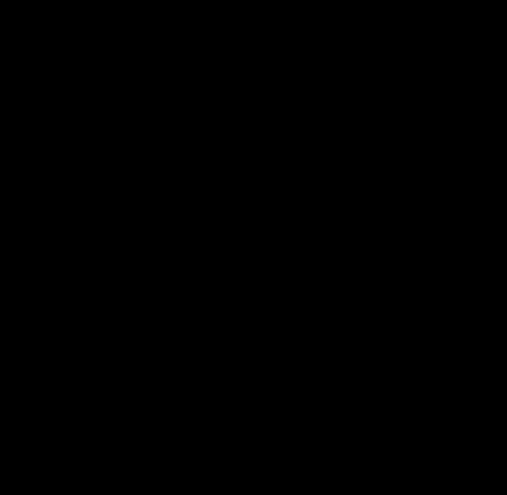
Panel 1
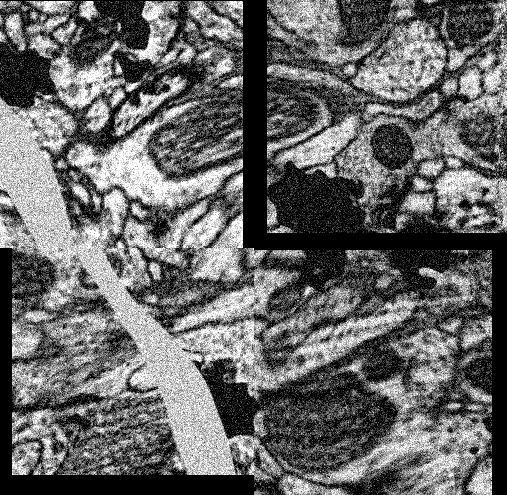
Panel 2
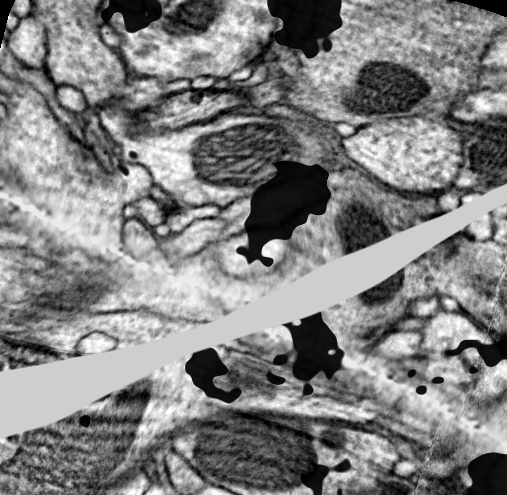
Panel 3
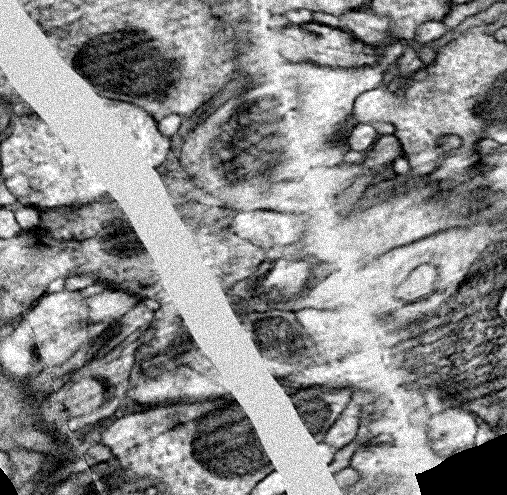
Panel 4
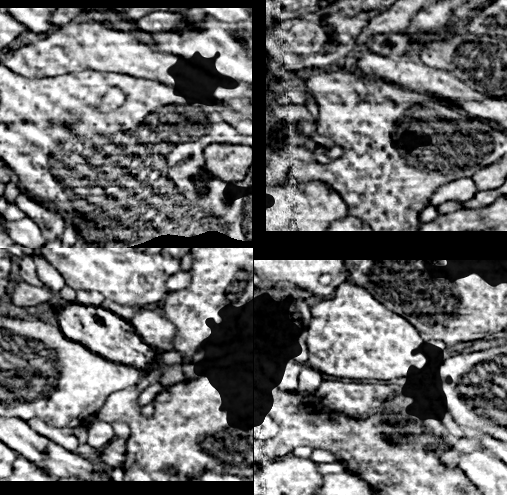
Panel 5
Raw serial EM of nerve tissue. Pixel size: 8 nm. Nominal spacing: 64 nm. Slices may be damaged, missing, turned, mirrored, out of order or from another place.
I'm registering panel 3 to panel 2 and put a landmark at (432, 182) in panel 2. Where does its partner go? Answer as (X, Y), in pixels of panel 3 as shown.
(419, 322)

